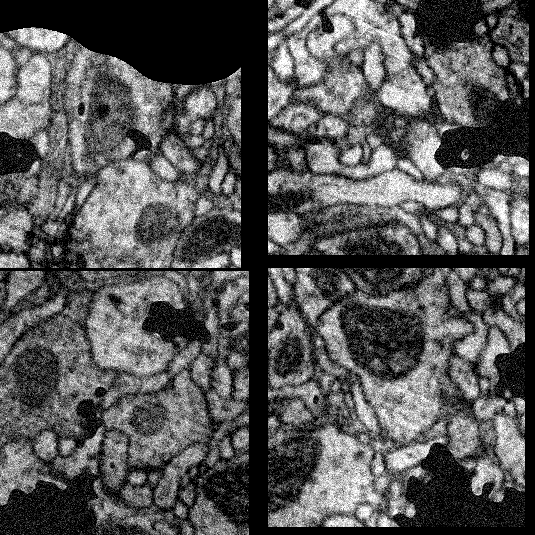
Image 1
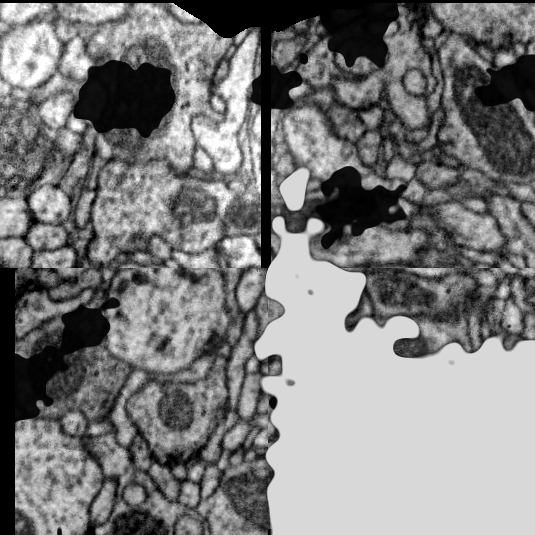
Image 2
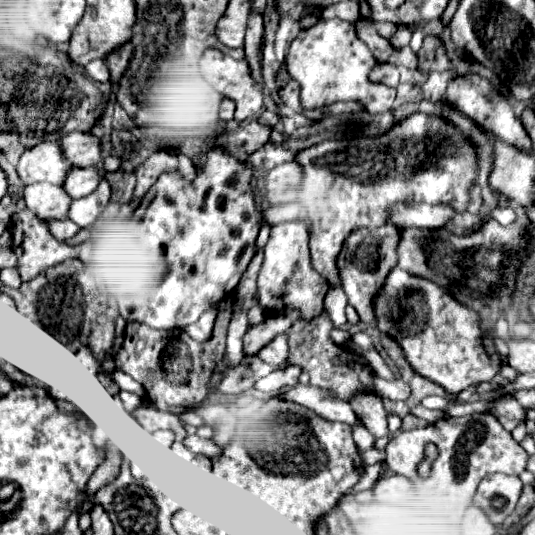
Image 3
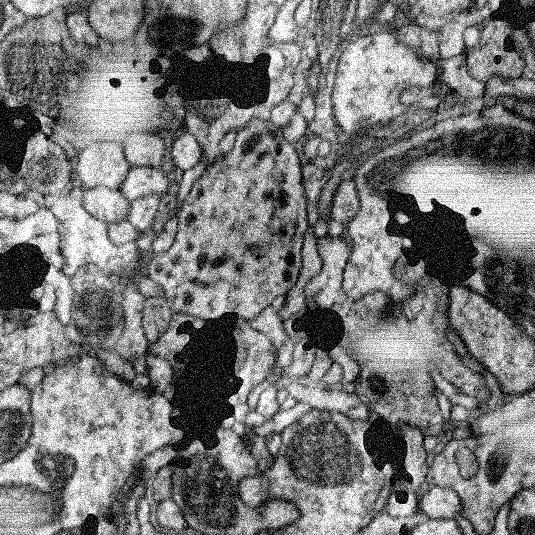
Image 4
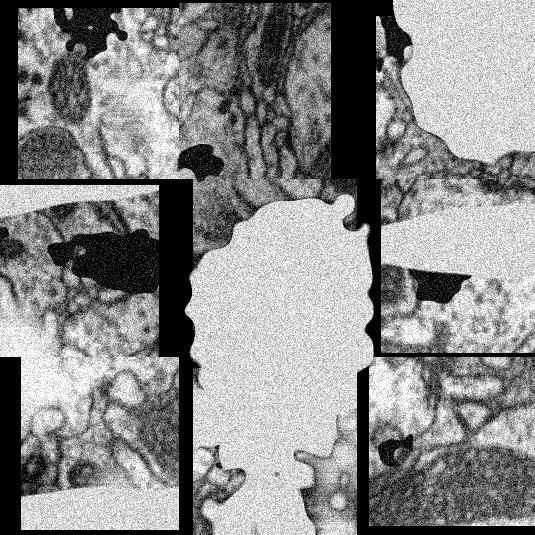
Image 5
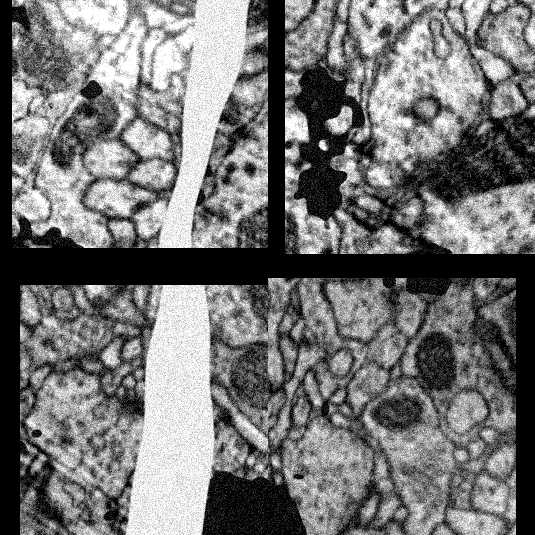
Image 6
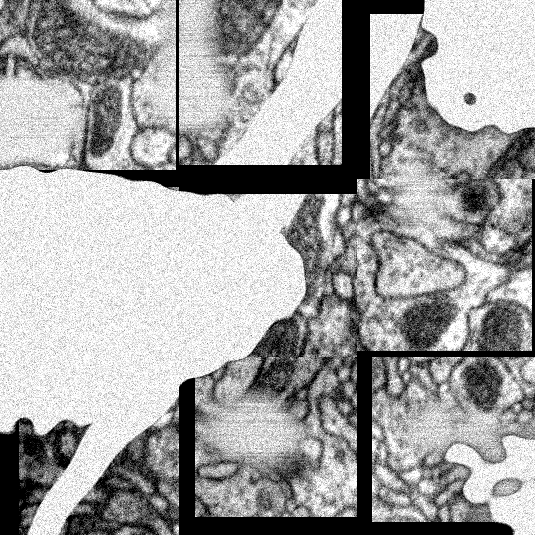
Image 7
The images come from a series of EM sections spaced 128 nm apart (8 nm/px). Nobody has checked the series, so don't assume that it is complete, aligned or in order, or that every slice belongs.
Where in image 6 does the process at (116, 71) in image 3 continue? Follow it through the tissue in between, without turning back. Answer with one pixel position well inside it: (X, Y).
(306, 45)

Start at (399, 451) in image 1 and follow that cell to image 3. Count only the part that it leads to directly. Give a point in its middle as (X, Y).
(325, 403)

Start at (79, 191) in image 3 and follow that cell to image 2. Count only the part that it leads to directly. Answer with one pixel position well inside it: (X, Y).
(40, 237)

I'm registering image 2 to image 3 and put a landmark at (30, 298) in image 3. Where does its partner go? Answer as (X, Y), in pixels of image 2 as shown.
(26, 351)

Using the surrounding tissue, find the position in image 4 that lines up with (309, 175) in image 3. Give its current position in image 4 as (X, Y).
(347, 190)

